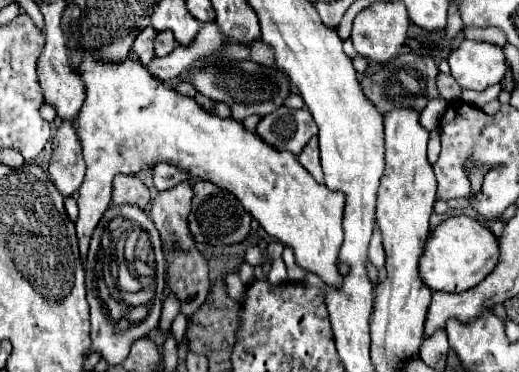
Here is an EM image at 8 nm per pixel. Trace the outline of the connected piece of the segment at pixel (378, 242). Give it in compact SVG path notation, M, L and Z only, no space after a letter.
M378 226L374 228L374 236L372 236L372 242L370 242L368 256L370 256L370 262L378 270L382 270L386 266L386 256L384 256L384 246L382 246L382 236L380 236L380 228Z

